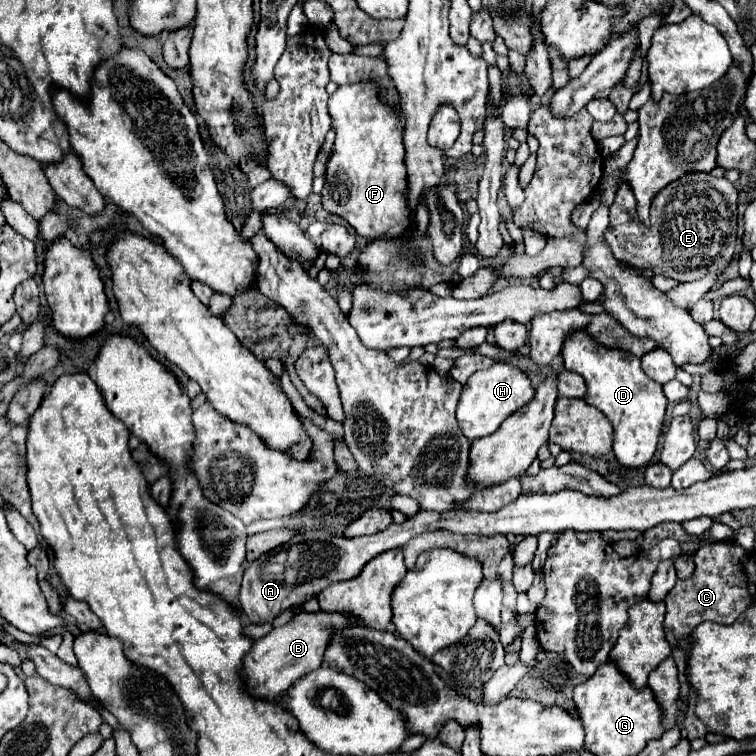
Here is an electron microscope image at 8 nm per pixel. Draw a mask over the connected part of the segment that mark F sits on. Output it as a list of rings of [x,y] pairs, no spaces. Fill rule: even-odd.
[[[372,82],[340,86],[328,100],[328,110],[332,116],[332,128],[336,132],[336,142],[326,164],[324,188],[322,188],[322,206],[328,212],[334,212],[356,230],[356,234],[374,240],[382,236],[398,236],[408,228],[410,210],[406,206],[406,168],[404,168],[404,144],[402,144],[402,124],[396,108],[392,108],[382,98],[382,88],[376,88]]]

